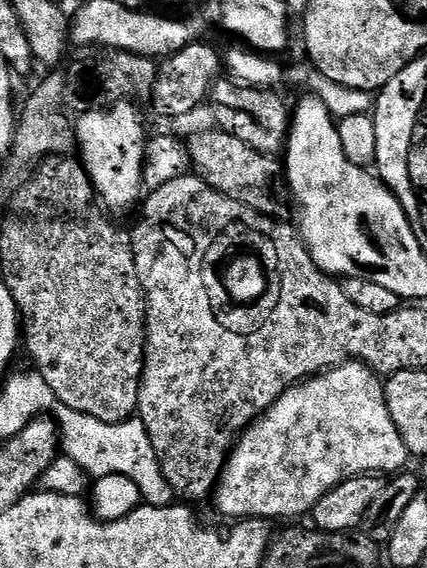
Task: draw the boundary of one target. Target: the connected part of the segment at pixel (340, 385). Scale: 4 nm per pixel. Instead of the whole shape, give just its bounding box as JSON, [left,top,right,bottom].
[212,362,408,518]

